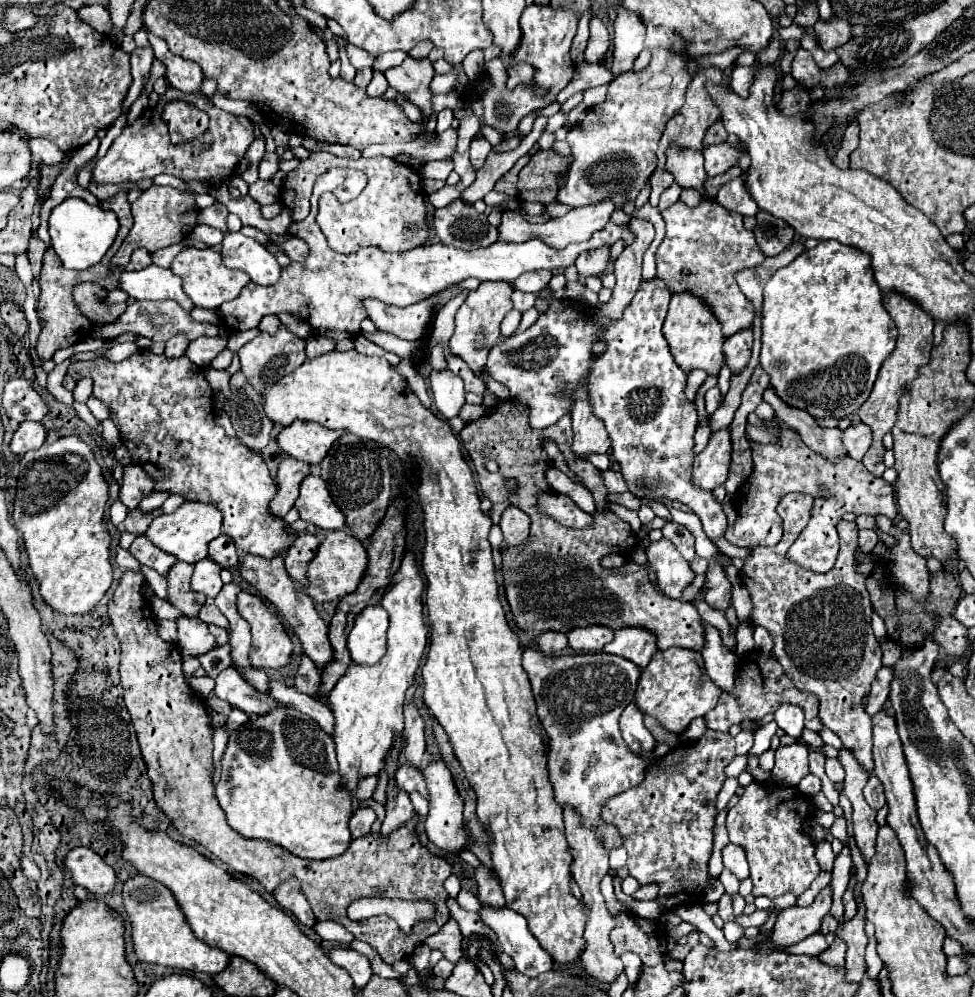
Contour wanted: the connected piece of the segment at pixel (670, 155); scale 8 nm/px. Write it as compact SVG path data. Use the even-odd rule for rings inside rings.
M670 147L666 151L666 171L670 171L682 189L698 189L704 199L710 199L704 193L704 155L702 151L686 151L684 147Z

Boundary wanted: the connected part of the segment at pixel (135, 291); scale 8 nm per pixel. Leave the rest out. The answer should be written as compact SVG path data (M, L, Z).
M150 265L140 271L126 271L120 277L120 289L124 289L132 299L148 299L148 301L164 301L172 299L182 305L182 309L192 311L194 303L190 303L188 295L182 291L180 279L170 271L158 265Z

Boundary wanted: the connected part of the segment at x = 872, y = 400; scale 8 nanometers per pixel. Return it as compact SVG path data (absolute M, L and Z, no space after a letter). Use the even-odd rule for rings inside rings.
M890 291L890 295L884 295L884 307L888 309L890 317L894 319L900 335L896 341L896 349L886 357L886 361L880 367L878 379L874 383L874 389L870 393L870 397L866 399L866 403L860 407L858 415L860 419L870 425L870 429L874 431L874 441L872 447L868 449L868 453L864 455L862 463L864 467L874 475L874 477L882 477L884 473L884 445L882 445L882 437L894 427L896 421L896 411L898 411L898 399L904 393L904 385L914 381L918 375L918 367L926 365L930 359L930 351L932 351L932 323L934 319L930 315L926 315L926 311L922 311L916 303L910 303L910 299L902 299L902 295L894 295L894 291Z

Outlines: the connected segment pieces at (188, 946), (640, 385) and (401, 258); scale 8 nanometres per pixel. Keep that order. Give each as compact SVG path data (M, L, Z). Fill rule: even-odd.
M136 875L124 883L124 905L132 923L132 939L134 939L134 951L140 961L146 963L158 963L164 967L174 967L182 971L200 971L216 975L230 963L230 955L226 951L208 947L206 943L198 941L194 933L190 931L190 925L186 923L186 917L182 915L182 909L178 907L178 901L174 895L170 895L170 889L162 883L156 883L150 877Z
M658 277L648 283L642 283L634 301L626 307L624 317L606 329L604 341L608 349L598 359L590 357L590 349L600 331L598 307L582 309L572 301L554 301L548 313L540 315L532 327L508 337L506 341L490 349L486 371L492 379L504 383L510 389L512 399L528 403L530 427L534 429L550 427L564 413L572 411L576 387L582 381L588 381L590 403L594 407L594 413L606 423L606 429L612 439L612 455L620 463L620 473L626 479L628 491L638 499L654 499L654 501L668 499L690 507L700 517L708 539L716 539L726 533L726 515L722 511L722 505L714 499L712 491L702 491L700 487L694 487L690 467L694 461L692 449L694 449L694 431L698 425L698 413L694 403L688 401L684 395L686 375L674 363L668 351L668 343L662 335L662 325L666 319L670 297L672 295L666 289L664 281L660 281Z
M336 167L322 173L316 179L310 215L300 223L292 223L290 227L292 235L310 239L308 261L292 263L290 267L282 269L282 275L276 285L258 287L254 283L248 283L234 301L224 303L220 311L222 311L224 325L230 331L254 329L258 327L264 315L278 315L282 311L288 311L296 319L308 319L312 329L324 337L330 337L336 341L352 339L360 333L360 321L368 317L362 307L362 299L366 297L384 301L386 305L406 307L430 295L436 295L436 291L454 287L468 277L476 277L480 281L514 281L516 277L528 271L538 271L538 269L552 271L558 267L570 267L574 265L576 257L584 251L610 247L616 241L624 241L624 245L630 245L634 241L634 233L630 231L628 223L616 225L614 221L608 221L606 227L602 231L596 231L586 243L574 243L574 245L568 245L566 249L554 249L542 243L540 239L528 239L526 243L498 241L486 249L474 249L474 251L462 251L462 249L442 245L442 243L428 243L406 253L384 253L378 247L364 247L358 253L340 255L328 247L326 237L320 233L320 227L316 223L318 197L324 191L330 191L336 195L340 203L346 203L350 199L356 199L366 187L366 183L368 179L366 175L362 175L362 171L336 169Z

